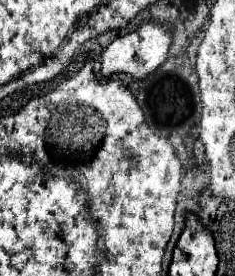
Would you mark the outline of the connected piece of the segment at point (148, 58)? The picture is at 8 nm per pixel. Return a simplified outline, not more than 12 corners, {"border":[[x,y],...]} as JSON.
{"border":[[144,23],[102,53],[102,77],[144,79],[168,57],[170,31]]}

